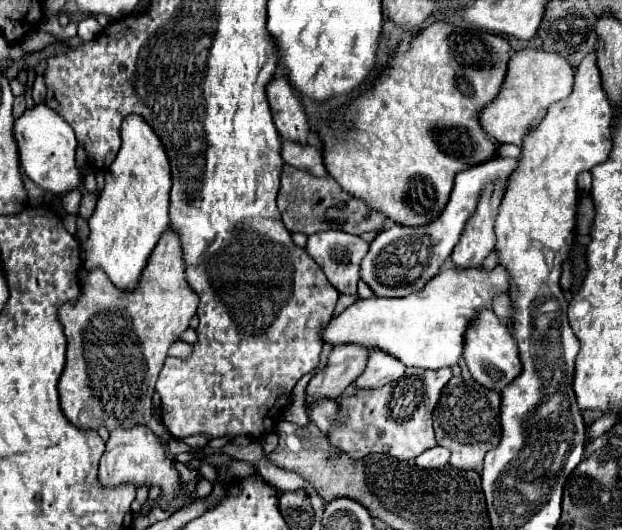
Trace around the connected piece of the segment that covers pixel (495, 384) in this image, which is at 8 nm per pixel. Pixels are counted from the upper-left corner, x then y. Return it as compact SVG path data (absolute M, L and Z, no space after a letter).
M493 312L481 314L481 318L477 318L477 322L469 328L469 338L465 340L465 362L473 380L495 392L503 392L503 388L521 374L517 342Z

